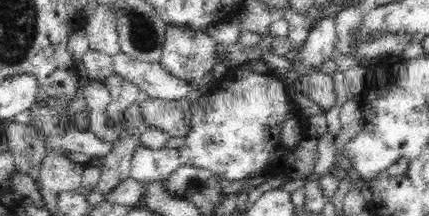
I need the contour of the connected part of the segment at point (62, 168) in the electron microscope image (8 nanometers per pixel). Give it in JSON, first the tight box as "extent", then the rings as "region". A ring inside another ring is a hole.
{"extent":[40,152,86,194],"region":[[[51,152],[41,160],[40,182],[43,188],[61,194],[77,191],[82,187],[82,175],[86,166],[75,163],[62,152]]]}

